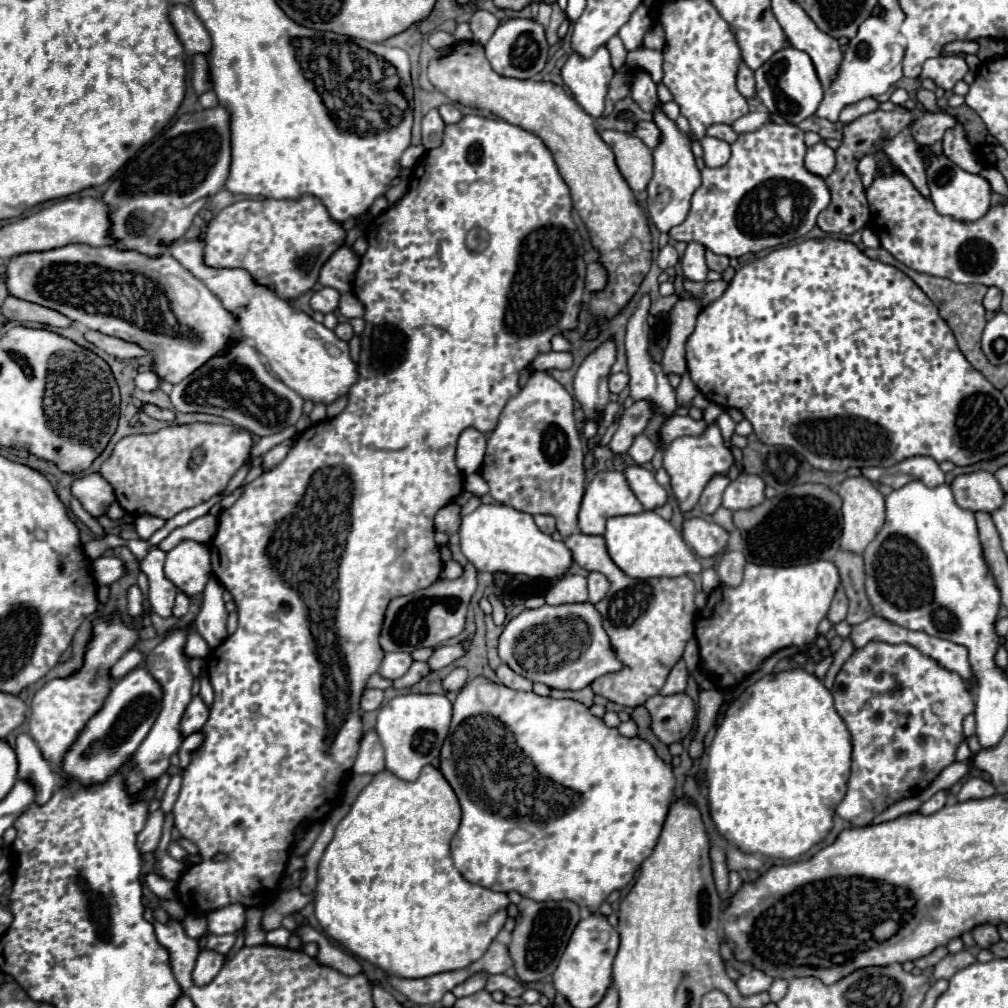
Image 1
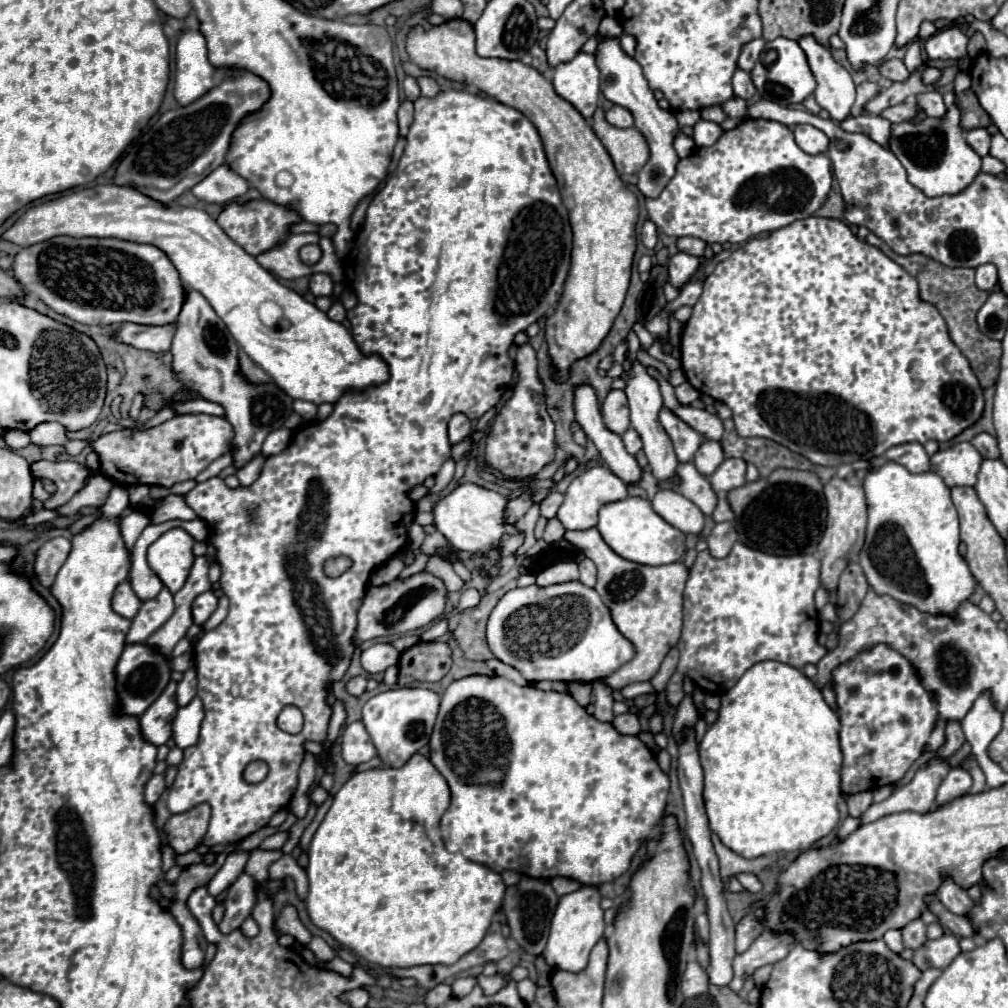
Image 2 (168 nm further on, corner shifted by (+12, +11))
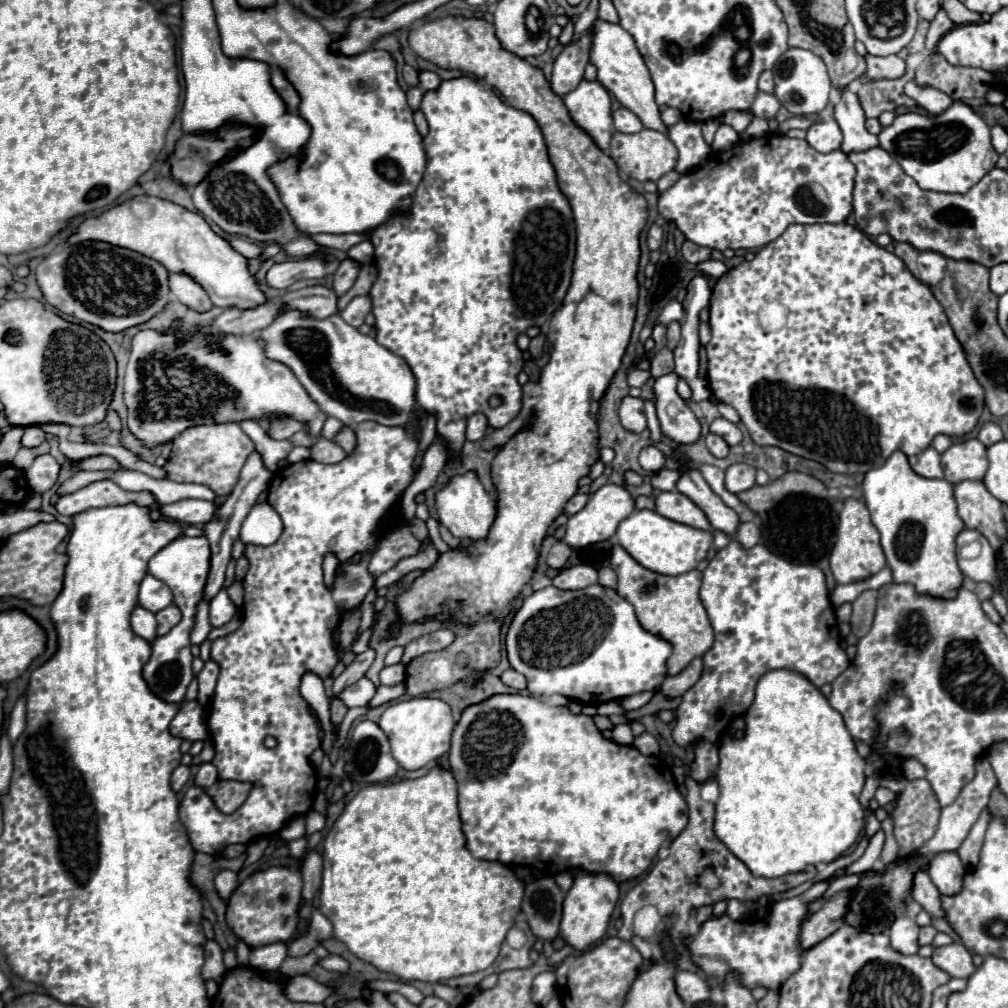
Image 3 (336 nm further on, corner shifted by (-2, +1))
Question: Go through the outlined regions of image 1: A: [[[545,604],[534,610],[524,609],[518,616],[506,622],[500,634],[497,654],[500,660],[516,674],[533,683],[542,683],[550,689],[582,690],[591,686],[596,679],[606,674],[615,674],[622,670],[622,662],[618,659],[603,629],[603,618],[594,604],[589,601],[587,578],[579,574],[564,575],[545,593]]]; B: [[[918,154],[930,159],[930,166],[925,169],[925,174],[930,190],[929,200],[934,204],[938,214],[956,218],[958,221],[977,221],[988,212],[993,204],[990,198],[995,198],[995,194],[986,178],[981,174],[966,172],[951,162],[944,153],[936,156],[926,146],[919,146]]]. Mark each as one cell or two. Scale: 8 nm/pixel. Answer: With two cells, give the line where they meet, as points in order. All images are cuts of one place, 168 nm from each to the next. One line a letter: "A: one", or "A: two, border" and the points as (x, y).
A: two, border (588, 601), (566, 603), (545, 604)
B: one

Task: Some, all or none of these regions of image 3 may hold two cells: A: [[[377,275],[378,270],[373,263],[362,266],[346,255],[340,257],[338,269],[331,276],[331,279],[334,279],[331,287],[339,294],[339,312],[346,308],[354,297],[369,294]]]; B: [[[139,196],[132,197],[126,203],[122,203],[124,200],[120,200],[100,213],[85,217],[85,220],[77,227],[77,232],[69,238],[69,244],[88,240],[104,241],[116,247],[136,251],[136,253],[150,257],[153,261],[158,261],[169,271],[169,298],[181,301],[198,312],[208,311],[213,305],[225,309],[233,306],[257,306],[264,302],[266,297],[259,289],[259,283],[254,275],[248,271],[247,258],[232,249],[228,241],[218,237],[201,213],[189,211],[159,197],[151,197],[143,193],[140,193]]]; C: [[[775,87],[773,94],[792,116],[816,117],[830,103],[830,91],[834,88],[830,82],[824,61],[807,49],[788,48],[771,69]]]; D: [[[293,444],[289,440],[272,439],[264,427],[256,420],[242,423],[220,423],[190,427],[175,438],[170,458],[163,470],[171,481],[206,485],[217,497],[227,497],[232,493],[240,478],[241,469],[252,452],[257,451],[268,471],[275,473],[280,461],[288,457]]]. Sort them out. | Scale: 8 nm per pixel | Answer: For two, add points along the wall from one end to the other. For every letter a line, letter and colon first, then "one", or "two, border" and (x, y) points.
A: two, border (362, 266), (355, 281), (339, 296)
B: two, border (169, 273), (188, 273), (205, 290), (213, 304)
C: one
D: two, border (239, 424), (240, 428), (253, 443), (255, 450)

